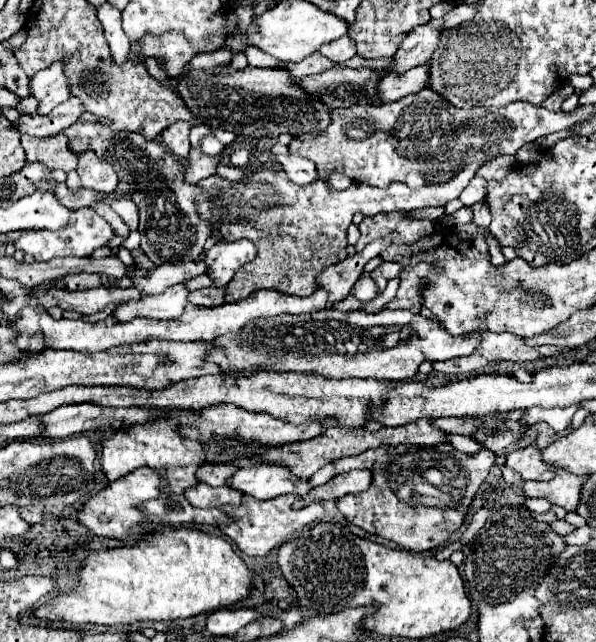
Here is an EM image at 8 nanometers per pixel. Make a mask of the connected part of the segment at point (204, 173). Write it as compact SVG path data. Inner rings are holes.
M190 148L190 156L184 162L184 182L196 184L202 178L216 174L218 164L220 156L206 156L200 148Z

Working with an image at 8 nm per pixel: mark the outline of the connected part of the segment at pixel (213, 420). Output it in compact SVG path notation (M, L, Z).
M212 404L208 408L200 408L197 411L200 421L190 425L195 428L195 438L197 442L206 443L216 436L242 436L242 440L258 440L262 444L286 444L286 442L298 442L298 440L310 440L320 436L326 428L320 422L310 422L310 424L300 424L294 426L286 420L266 416L266 412L248 412L244 408L238 408L234 404Z

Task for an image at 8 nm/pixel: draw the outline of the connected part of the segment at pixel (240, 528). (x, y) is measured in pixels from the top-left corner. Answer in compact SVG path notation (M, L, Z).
M248 494L242 496L242 504L238 508L232 508L232 506L224 506L222 510L234 518L232 524L222 524L220 530L222 534L226 534L236 546L240 552L244 552L246 556L266 556L272 548L280 546L282 542L286 542L290 536L294 536L294 532L300 528L300 526L306 526L306 524L314 524L314 522L320 522L322 514L324 514L324 508L314 502L302 510L294 510L292 504L294 500L298 500L296 494L286 494L286 496L278 496L278 498L272 498L272 500L256 500Z

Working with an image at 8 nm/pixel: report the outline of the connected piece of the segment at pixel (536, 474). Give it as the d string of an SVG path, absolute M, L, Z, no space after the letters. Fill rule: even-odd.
M532 444L524 450L510 452L506 464L508 464L508 468L516 470L522 476L522 480L552 480L552 476L556 474L556 470L546 468L546 464L542 460L542 452L536 444Z

